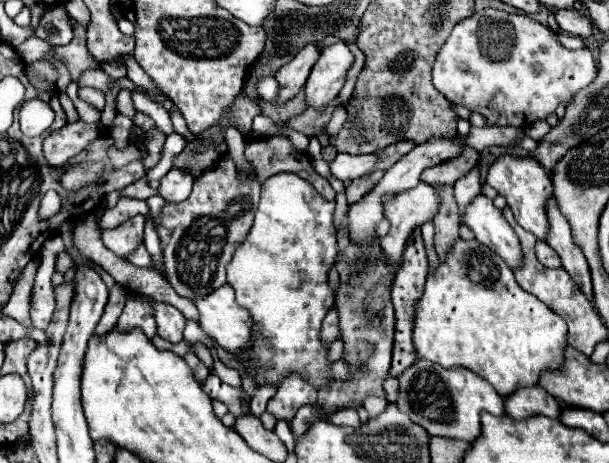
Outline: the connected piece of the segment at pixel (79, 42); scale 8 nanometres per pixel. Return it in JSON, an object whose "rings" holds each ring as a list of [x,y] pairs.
{"rings":[[[72,22],[74,26],[74,38],[70,44],[56,48],[58,56],[62,56],[62,60],[66,60],[66,66],[70,68],[72,80],[78,82],[78,78],[82,76],[82,72],[98,68],[100,64],[94,60],[94,56],[88,52],[86,48],[86,26],[80,22]]]}

